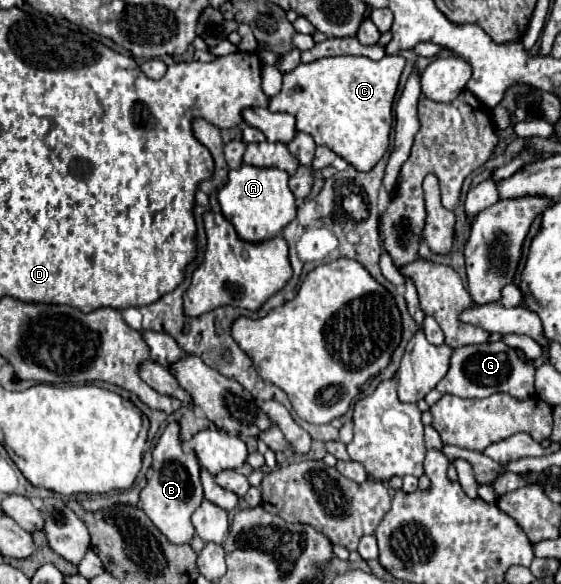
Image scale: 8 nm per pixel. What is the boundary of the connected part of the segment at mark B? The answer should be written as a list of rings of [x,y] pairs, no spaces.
[[[170,423],[162,433],[158,445],[154,447],[154,463],[152,475],[146,487],[140,493],[142,511],[150,517],[150,521],[158,527],[158,531],[174,545],[184,545],[194,539],[194,527],[190,523],[192,513],[204,499],[202,485],[200,485],[200,465],[194,453],[186,453],[178,439],[180,427],[178,423]]]

